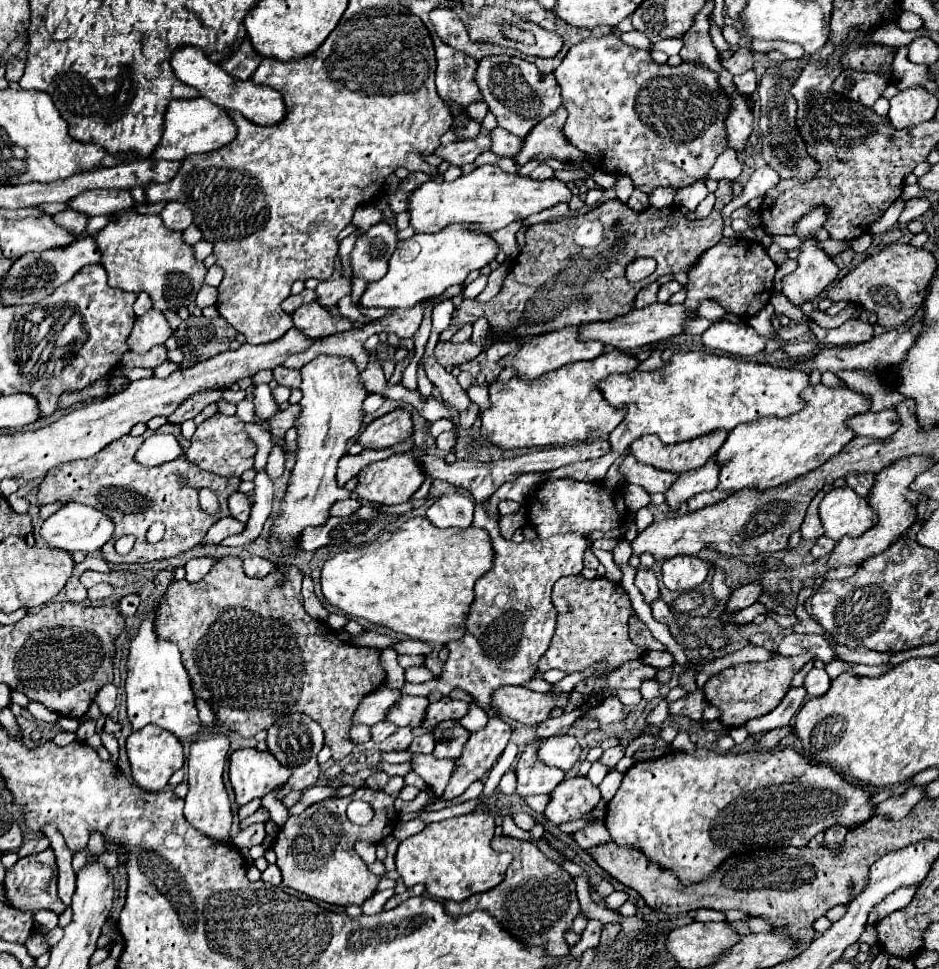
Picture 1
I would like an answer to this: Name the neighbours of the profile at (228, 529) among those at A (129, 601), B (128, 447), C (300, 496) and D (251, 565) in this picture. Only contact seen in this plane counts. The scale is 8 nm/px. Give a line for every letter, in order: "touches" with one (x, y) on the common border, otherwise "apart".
A: apart
B: touches (211, 525)
C: apart
D: apart

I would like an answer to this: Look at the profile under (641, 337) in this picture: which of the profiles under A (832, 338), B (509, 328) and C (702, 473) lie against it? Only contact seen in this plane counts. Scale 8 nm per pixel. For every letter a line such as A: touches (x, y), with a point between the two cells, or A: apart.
A: apart
B: touches (605, 319)
C: apart

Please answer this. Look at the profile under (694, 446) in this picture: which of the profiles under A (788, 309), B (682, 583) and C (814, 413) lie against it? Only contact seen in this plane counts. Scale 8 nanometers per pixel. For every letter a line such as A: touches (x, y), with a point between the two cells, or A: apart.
A: apart
B: apart
C: touches (722, 445)

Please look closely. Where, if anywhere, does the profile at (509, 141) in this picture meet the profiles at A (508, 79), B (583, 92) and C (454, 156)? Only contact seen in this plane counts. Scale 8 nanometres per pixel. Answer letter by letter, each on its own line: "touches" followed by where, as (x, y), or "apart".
A: touches (509, 131)
B: apart
C: touches (489, 140)

